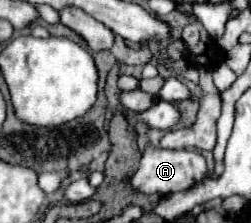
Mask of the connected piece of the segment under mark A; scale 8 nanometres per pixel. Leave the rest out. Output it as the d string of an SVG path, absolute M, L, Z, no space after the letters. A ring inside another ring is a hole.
M147 143L143 149L143 155L141 155L141 161L139 161L139 169L131 177L131 185L145 195L159 193L165 197L165 195L179 193L179 191L193 187L195 183L205 179L205 175L207 175L207 165L205 165L205 159L201 153L187 151L187 149L171 151L171 149L163 149L163 147Z

